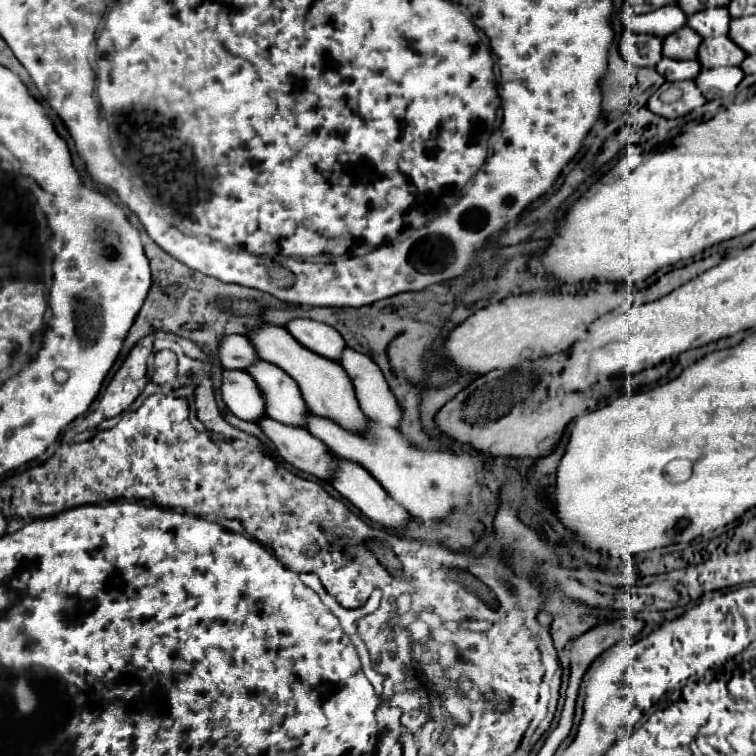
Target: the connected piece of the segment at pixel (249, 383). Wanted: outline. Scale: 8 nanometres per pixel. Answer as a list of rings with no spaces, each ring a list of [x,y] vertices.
[[[224,370],[222,398],[228,410],[246,422],[258,422],[266,418],[264,394],[248,372]]]

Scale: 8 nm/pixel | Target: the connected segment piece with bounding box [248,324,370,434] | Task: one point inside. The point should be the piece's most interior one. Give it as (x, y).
(328, 391)

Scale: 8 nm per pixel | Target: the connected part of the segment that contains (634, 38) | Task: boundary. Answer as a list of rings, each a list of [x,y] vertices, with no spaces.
[[[626,30],[626,34],[620,40],[620,52],[624,60],[632,66],[654,68],[662,58],[662,44],[664,42],[658,36],[644,36]]]

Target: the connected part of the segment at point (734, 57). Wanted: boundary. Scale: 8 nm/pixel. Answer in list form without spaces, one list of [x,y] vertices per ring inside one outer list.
[[[728,36],[706,38],[702,42],[702,50],[698,50],[698,62],[702,64],[702,68],[740,66],[742,58],[746,58],[746,54]]]

